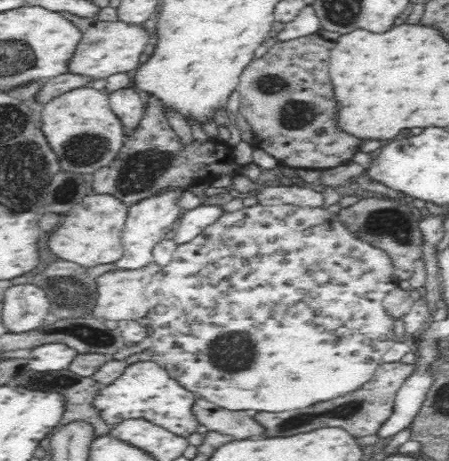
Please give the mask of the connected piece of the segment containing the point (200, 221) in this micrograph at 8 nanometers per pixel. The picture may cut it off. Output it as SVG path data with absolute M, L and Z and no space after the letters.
M199 205L198 207L187 210L178 218L174 241L177 244L184 244L193 240L204 228L217 222L226 212L220 205Z

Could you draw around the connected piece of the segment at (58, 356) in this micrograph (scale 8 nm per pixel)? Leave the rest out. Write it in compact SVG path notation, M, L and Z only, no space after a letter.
M48 344L36 347L28 352L28 364L26 368L34 372L48 373L51 370L68 369L71 360L74 360L76 352L64 344Z

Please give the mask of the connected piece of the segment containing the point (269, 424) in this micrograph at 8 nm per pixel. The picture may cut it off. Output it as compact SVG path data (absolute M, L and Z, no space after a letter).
M401 361L383 362L372 380L356 392L330 400L330 402L322 402L318 406L310 406L308 414L314 414L314 420L310 424L286 426L284 414L270 414L270 412L262 412L256 418L266 428L268 436L288 436L288 434L298 434L298 432L306 432L306 430L326 428L326 426L338 426L338 428L350 430L350 434L354 434L357 438L368 436L370 432L378 432L379 428L390 418L395 407L397 392L410 377L413 377L414 373L417 373L416 364L405 364Z

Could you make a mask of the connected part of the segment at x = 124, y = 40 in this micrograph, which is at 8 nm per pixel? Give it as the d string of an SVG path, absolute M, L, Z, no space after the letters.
M98 21L91 24L83 33L77 52L70 63L69 72L87 74L96 78L105 78L116 73L136 70L142 64L140 56L151 50L150 32L142 24L130 24L124 21Z

